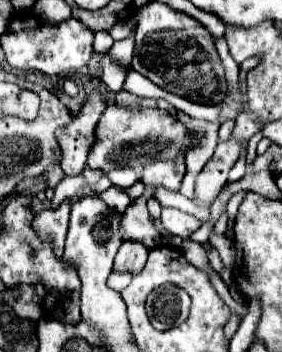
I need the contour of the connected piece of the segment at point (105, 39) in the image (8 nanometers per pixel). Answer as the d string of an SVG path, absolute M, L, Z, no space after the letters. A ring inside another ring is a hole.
M96 32L96 38L94 38L96 54L106 54L112 44L114 44L114 40L112 40L112 36L108 32Z

